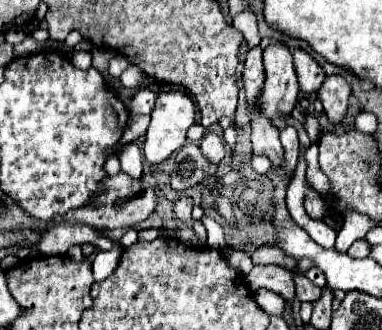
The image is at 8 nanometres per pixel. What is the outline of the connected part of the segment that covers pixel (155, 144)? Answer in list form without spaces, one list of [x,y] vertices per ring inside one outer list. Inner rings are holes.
[[[181,91],[159,93],[145,133],[143,157],[151,165],[163,163],[171,153],[179,151],[187,141],[185,133],[195,123],[195,105]]]

